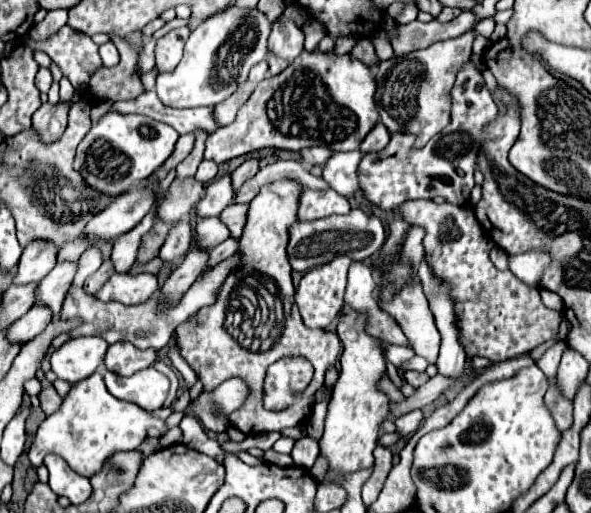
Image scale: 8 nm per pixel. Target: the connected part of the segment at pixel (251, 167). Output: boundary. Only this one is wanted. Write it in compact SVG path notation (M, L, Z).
M251 158L251 160L247 160L247 162L243 162L233 174L231 174L231 184L233 184L233 194L237 194L237 190L239 190L239 186L243 186L243 182L245 180L249 180L255 172L259 170L259 160L255 160L255 158Z

